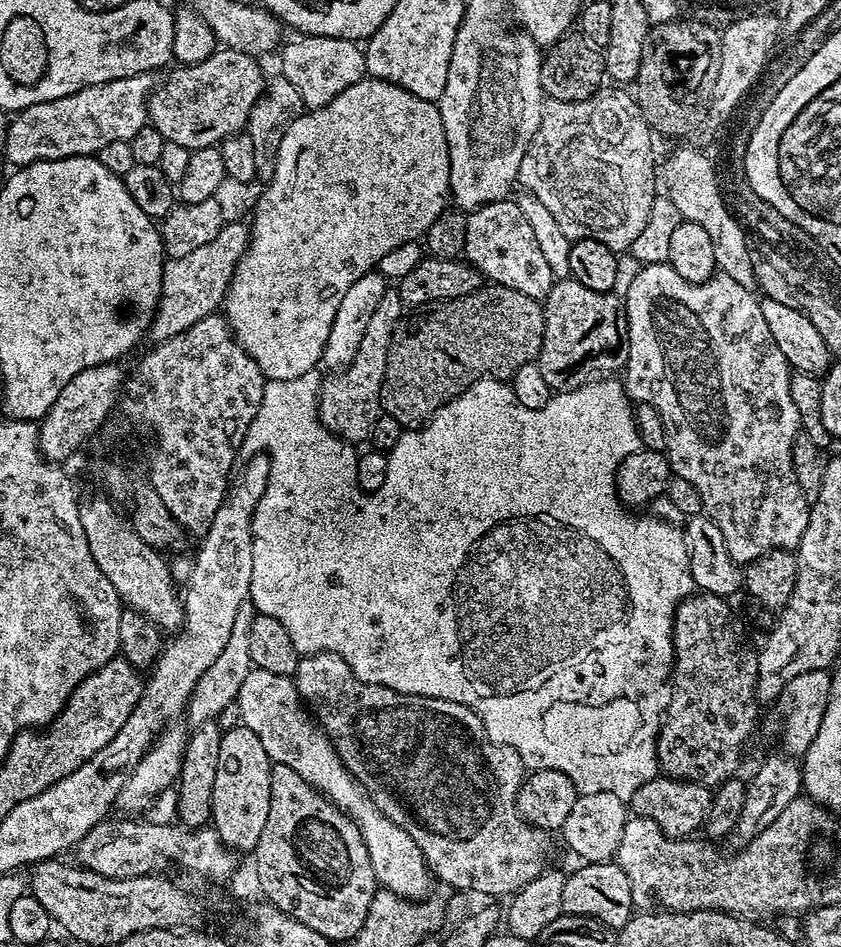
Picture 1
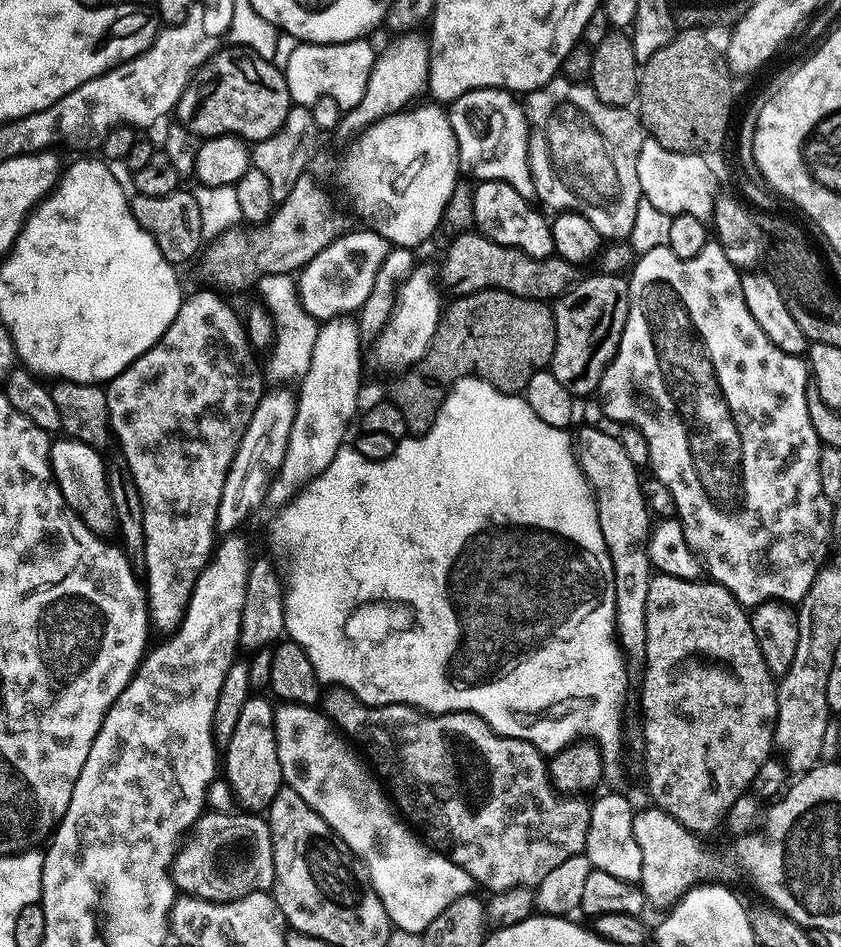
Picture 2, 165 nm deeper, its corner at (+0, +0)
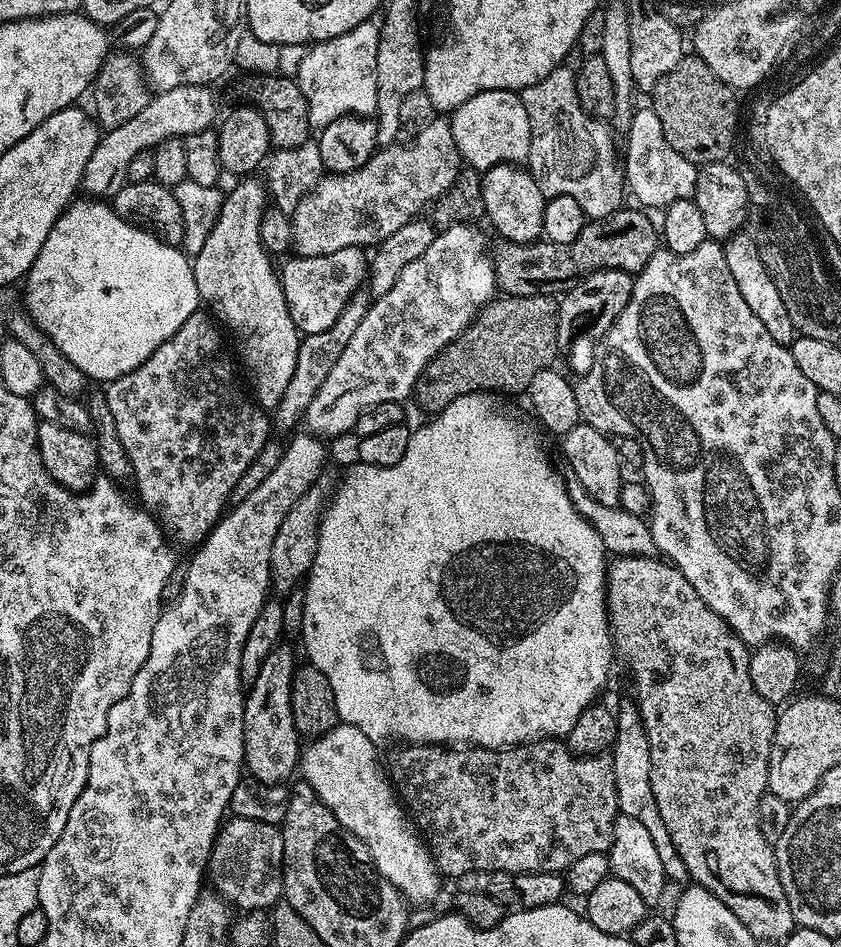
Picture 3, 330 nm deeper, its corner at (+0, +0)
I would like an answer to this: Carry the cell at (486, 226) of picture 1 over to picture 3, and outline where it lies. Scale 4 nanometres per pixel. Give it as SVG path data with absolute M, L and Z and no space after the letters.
M499 164L483 169L482 175L484 216L492 223L493 230L500 235L499 239L510 244L537 243L544 234L542 214L546 198L542 190L538 190L538 182L534 182L532 173L524 166Z

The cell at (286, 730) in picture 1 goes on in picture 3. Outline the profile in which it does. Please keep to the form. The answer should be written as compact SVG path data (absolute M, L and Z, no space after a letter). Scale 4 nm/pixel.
M339 723L331 728L326 734L309 739L303 745L300 762L298 765L299 775L318 794L318 798L354 834L372 851L372 861L376 869L380 871L381 877L389 880L409 903L416 906L426 906L440 892L441 869L421 833L418 831L411 815L406 811L391 779L389 773L380 765L380 756L376 753L377 745L362 730L346 723Z

